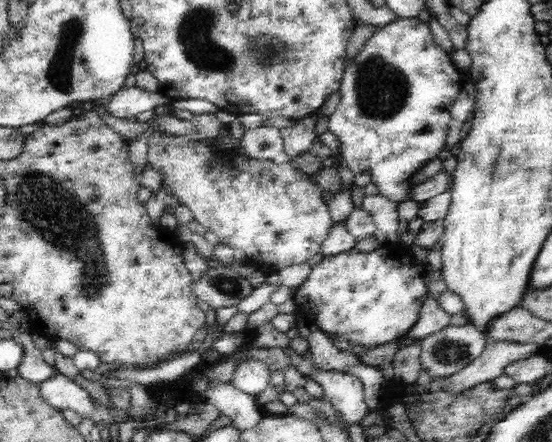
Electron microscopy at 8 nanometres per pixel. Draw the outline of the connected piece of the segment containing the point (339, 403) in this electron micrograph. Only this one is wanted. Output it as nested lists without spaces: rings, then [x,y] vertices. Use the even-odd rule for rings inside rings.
[[[289,346],[284,351],[304,377],[309,376],[324,389],[323,398],[330,401],[348,425],[360,425],[364,416],[370,412],[364,401],[364,389],[360,378],[352,373],[318,369],[310,362],[312,358],[298,355]]]

